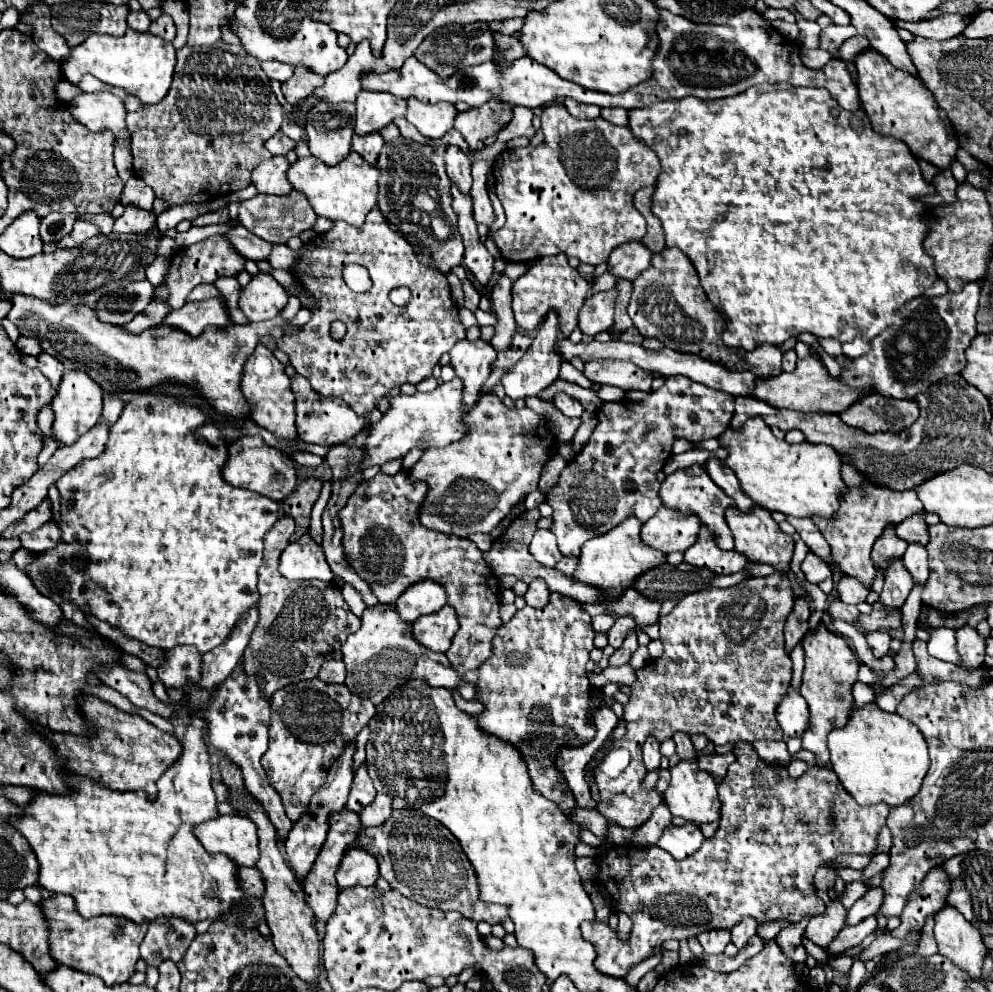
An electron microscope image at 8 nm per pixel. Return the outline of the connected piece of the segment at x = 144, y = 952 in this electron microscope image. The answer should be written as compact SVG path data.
M157 919L149 923L149 931L141 943L141 959L149 967L171 959L179 963L195 937L195 925L183 919Z

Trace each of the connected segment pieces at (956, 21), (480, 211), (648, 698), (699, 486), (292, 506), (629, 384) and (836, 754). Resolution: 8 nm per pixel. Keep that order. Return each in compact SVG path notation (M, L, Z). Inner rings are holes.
M939 15L935 19L927 19L921 23L903 23L903 21L897 21L897 23L901 27L907 27L911 33L921 35L921 37L931 37L931 39L943 41L943 39L949 39L953 35L963 33L969 19L963 19L961 15Z
M479 159L473 163L471 175L473 175L473 187L471 187L471 197L473 197L473 217L477 223L491 225L495 221L495 213L491 207L491 199L487 195L487 171L493 169L493 161L489 159Z
M773 573L769 577L751 577L749 581L733 585L729 589L709 589L709 591L699 591L699 593L685 595L673 607L673 611L669 615L665 615L665 617L659 619L659 625L661 625L661 643L665 647L665 653L657 661L653 661L653 665L651 665L653 671L643 671L643 669L637 671L637 681L631 685L631 699L629 699L629 703L625 705L625 711L623 711L623 719L627 721L627 735L611 745L611 751L601 761L601 765L597 765L597 769L595 769L595 781L597 781L597 787L601 791L601 815L603 817L607 817L611 823L619 825L623 829L637 829L639 825L643 825L651 817L651 811L655 807L659 807L659 803L663 803L661 793L657 793L655 789L645 791L641 787L641 783L643 783L643 779L647 775L647 769L643 767L643 761L641 761L641 745L643 745L643 741L645 741L647 735L655 735L659 741L663 741L663 739L671 737L675 731L683 731L683 733L689 733L689 735L703 733L715 745L739 743L739 741L755 743L755 741L781 741L783 739L783 731L779 731L779 723L775 719L775 711L777 711L783 695L787 695L787 689L789 689L789 683L791 683L791 673L793 673L793 661L791 661L789 651L785 649L785 639L783 639L783 623L785 623L787 615L791 613L791 609L793 609L791 581L789 581L787 575Z
M695 463L687 469L677 469L675 473L669 473L665 477L665 481L661 483L659 495L663 499L665 507L677 509L681 513L695 513L703 525L709 527L711 535L715 537L715 541L719 543L721 549L733 549L733 535L725 523L725 507L729 507L733 503L733 499L729 495L723 495L723 491L719 491L719 487L715 487L713 479L707 475L705 467Z
M309 477L305 481L301 481L297 485L297 489L283 501L283 511L289 513L295 523L297 523L297 529L295 529L295 535L293 539L299 539L301 535L305 535L309 531L309 515L311 515L311 507L315 505L315 501L319 499L319 493L321 493L321 479L317 477Z
M589 361L585 363L583 373L599 385L617 385L623 391L639 389L639 391L651 391L653 375L649 371L643 371L641 367L635 367L631 361Z
M877 703L855 705L845 727L829 735L831 769L859 805L887 803L897 807L917 795L929 769L927 743L919 729L897 713L887 713Z

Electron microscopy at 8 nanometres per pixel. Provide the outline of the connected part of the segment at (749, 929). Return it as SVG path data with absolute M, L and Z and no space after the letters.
M747 917L747 919L743 919L743 921L739 921L733 929L731 929L731 941L741 949L741 947L745 947L745 943L749 941L749 937L753 937L755 935L755 931L757 931L757 927L759 927L759 923L755 923L755 919L751 919L751 917Z

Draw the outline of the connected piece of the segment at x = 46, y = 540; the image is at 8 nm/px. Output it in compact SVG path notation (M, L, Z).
M41 527L39 531L21 535L21 545L27 551L41 553L41 551L49 551L49 549L57 547L59 545L59 539L61 539L59 527Z

